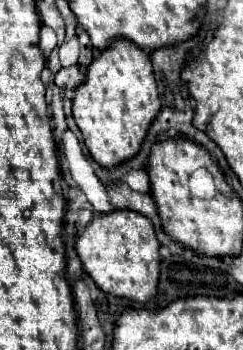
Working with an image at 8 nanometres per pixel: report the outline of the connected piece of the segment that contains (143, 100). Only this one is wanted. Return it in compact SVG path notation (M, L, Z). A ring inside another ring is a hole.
M126 38L112 40L104 50L96 50L94 60L86 68L86 80L84 84L80 84L80 88L74 90L74 98L72 98L74 120L84 136L88 152L100 166L116 166L122 160L132 158L140 150L146 130L158 110L160 110L160 98L152 74L150 56L140 46L132 44Z

